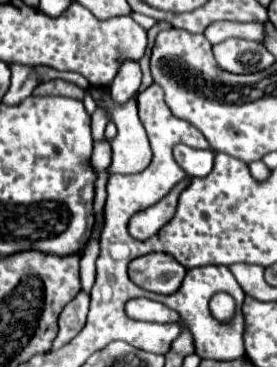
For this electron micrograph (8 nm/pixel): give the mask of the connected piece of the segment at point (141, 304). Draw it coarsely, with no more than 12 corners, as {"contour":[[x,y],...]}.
{"contour":[[133,298],[125,312],[133,320],[171,322],[177,314],[159,302]]}

